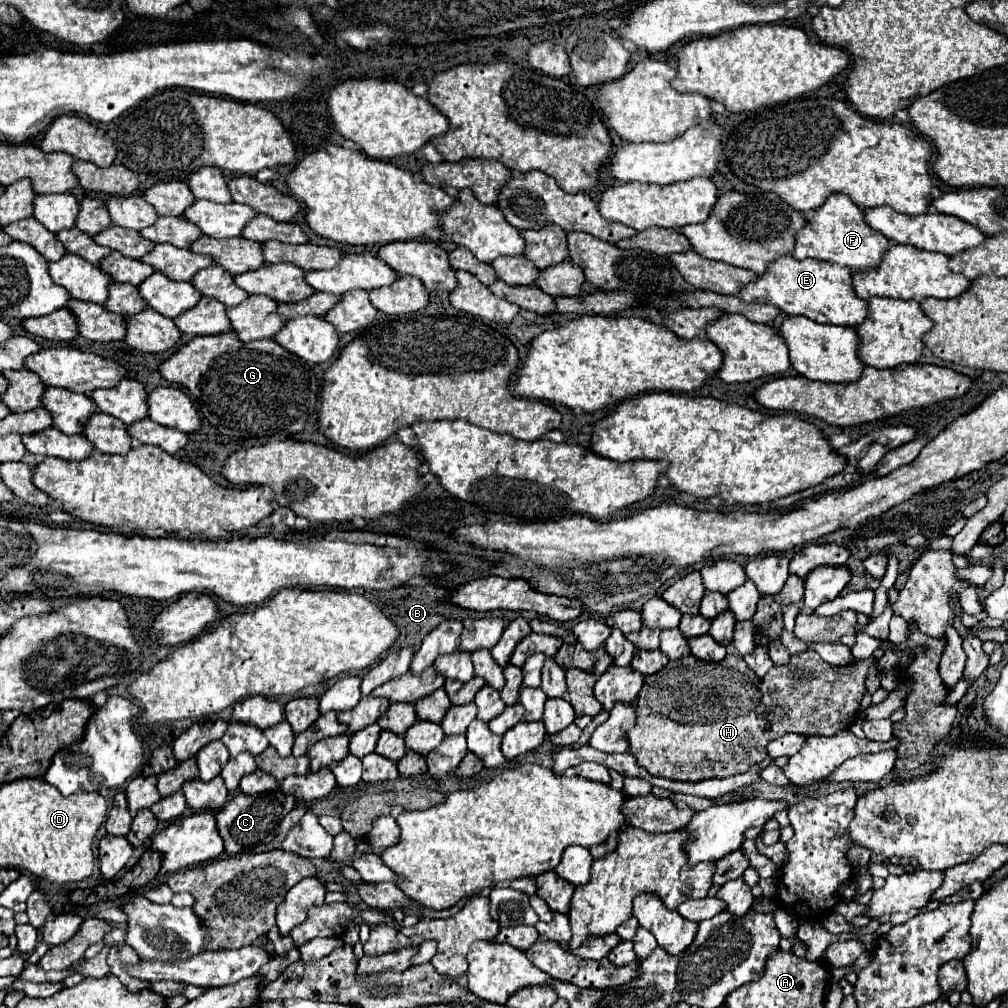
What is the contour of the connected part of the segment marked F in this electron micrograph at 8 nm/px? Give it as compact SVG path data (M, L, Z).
M835 194L827 198L827 202L815 210L815 214L807 220L807 226L797 232L797 246L793 250L793 258L805 260L805 258L819 258L837 262L843 266L849 266L851 270L871 270L881 264L881 258L889 250L891 242L881 232L873 230L865 218L863 210L849 200L845 194Z

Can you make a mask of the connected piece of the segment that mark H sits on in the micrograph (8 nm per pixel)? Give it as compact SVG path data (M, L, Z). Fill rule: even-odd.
M807 650L801 656L791 656L789 664L773 666L767 676L757 678L739 656L727 656L721 662L701 662L695 656L671 660L663 670L647 676L643 682L637 698L637 722L627 732L629 752L649 774L669 780L699 782L747 772L751 766L767 760L769 742L785 732L811 730L811 736L835 736L851 728L867 692L865 680L869 664L871 660L833 668L825 664L817 652Z

